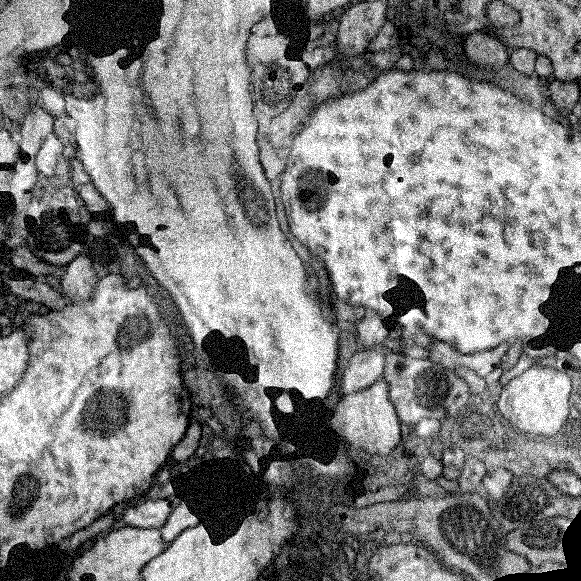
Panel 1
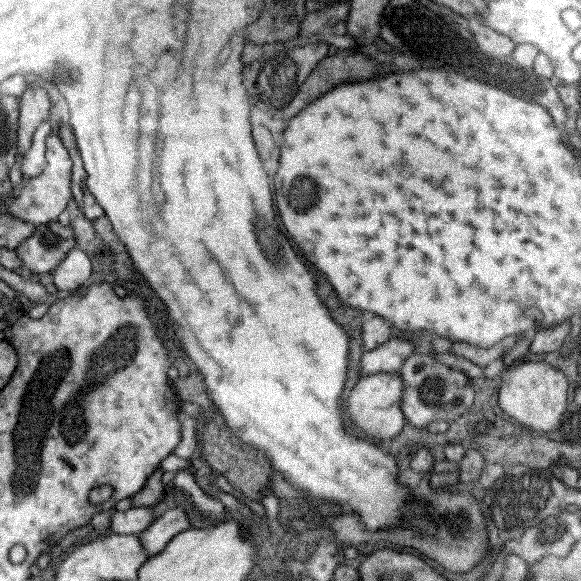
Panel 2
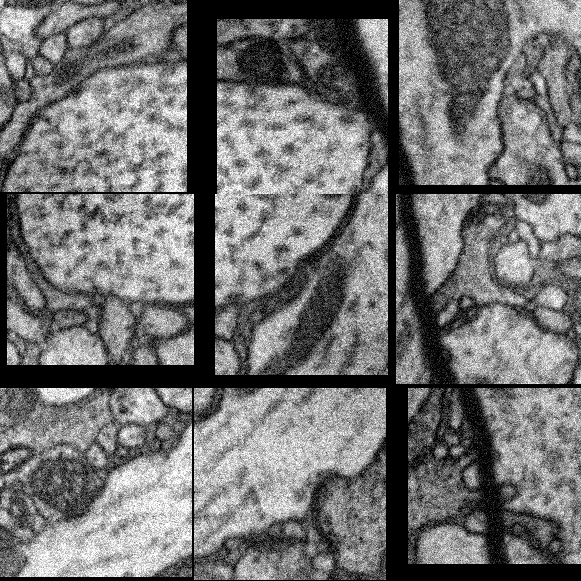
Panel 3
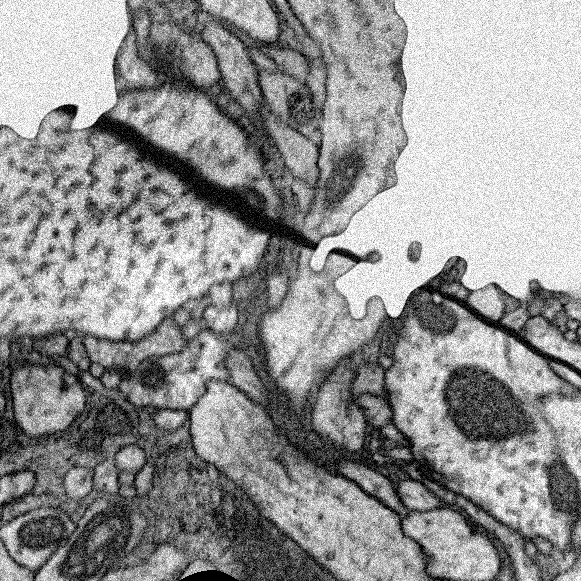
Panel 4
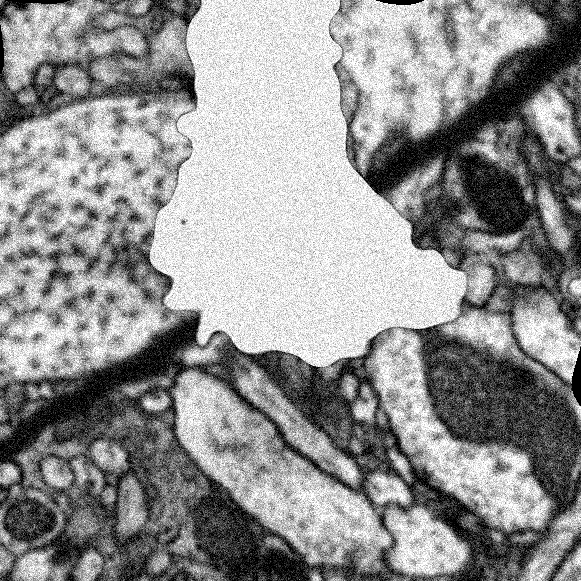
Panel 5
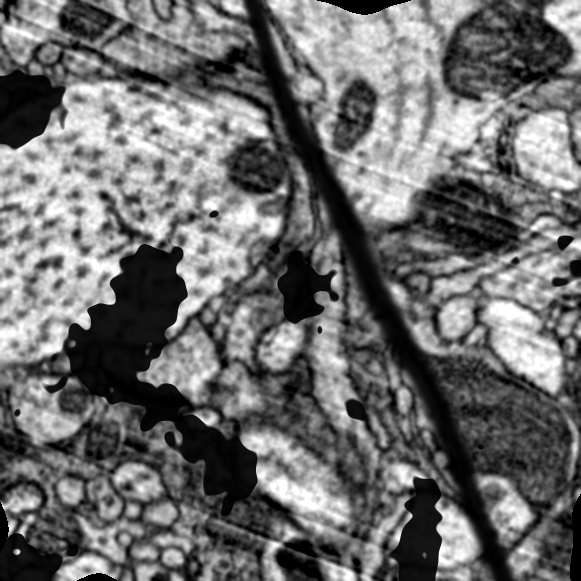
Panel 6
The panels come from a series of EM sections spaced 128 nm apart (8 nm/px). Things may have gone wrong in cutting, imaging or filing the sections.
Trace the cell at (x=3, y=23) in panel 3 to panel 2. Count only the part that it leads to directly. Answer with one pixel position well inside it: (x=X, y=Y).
(x=535, y=19)

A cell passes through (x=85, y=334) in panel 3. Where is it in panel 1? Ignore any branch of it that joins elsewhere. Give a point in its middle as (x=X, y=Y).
(x=535, y=402)

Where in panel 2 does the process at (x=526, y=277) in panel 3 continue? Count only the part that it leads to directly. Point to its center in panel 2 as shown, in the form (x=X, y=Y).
(x=73, y=271)

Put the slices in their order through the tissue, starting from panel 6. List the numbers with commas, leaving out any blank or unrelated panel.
6, 5, 4, 1, 2, 3

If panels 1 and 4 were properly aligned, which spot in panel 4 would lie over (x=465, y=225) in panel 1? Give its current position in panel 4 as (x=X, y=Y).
(x=127, y=200)

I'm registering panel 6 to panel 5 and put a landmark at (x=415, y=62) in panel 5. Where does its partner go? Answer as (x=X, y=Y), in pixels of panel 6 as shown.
(x=370, y=43)

